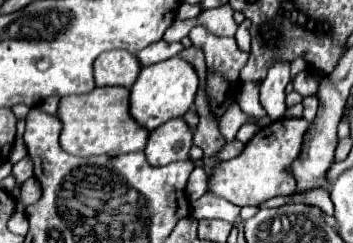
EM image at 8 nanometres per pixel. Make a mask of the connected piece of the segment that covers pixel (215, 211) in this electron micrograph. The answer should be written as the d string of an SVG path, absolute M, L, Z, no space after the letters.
M206 192L202 198L198 198L196 202L190 204L190 212L198 220L200 218L224 218L224 220L230 220L232 224L236 224L240 218L240 210L242 210L240 206L234 206L232 202L222 200L210 192Z

